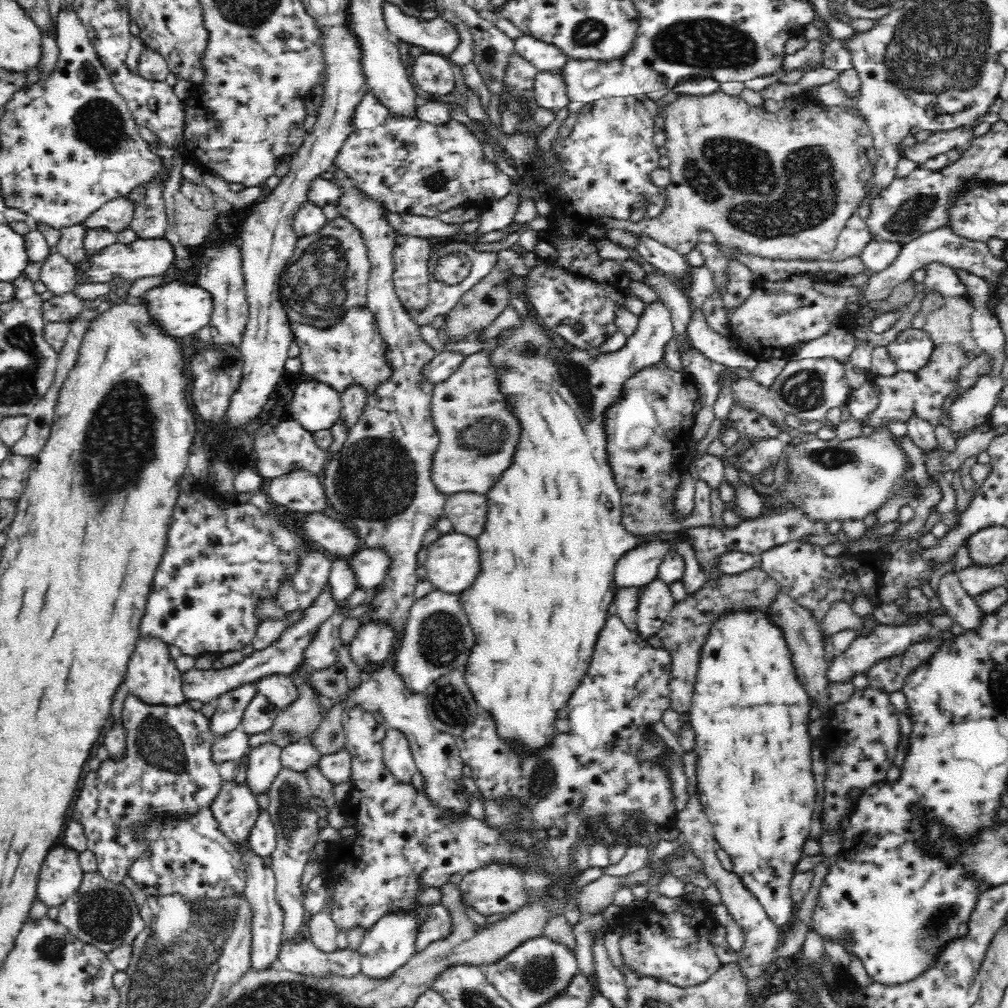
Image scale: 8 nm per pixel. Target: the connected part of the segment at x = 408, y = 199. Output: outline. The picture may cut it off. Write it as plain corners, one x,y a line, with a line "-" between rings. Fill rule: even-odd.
389,116
381,126
352,132
334,163
349,174
360,190
367,192
376,201
383,202
388,212
437,217
450,208
468,202
498,200
510,192
513,179
498,169
492,157
484,155
483,148
479,136
456,120
438,126
415,118

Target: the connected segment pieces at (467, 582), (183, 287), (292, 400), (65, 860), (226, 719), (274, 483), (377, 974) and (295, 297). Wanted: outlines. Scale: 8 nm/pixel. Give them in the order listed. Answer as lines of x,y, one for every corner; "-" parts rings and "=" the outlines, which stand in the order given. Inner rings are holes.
453,531
442,535
426,550
427,559
423,564
427,570
426,579
435,586
437,591
460,595
472,586
475,578
479,575
481,560
477,539
=
178,280
153,287
142,295
147,302
148,310
166,334
188,340
196,332
208,326
213,311
213,298
210,292
197,284
188,284
=
302,381
289,390
288,396
287,410
296,422
312,433
331,428
341,418
341,393
323,382
=
61,843
48,851
44,864
41,866
37,884
37,898
46,906
59,907
80,888
86,872
81,867
79,854
80,852
76,849
=
250,683
231,690
216,700
216,710
209,718
210,731
214,733
215,738
239,728
248,703
256,695
256,687
=
292,472
267,481
263,492
277,509
298,516
324,512
330,505
322,479
308,472
=
388,913
380,918
372,929
364,936
360,944
361,974
375,982
388,982
404,967
404,964
417,954
416,938
418,934
418,921
412,913
=
342,216
317,233
298,239
291,261
280,274
281,302
291,323
327,329
337,325
347,310
366,307
371,264
360,231

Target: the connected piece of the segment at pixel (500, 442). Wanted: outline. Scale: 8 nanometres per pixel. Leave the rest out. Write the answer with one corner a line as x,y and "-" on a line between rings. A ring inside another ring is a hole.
488,352
466,356
446,380
435,384
430,414
439,438
431,467
436,491
445,496
462,492
486,495
510,467
520,438
520,423
498,391

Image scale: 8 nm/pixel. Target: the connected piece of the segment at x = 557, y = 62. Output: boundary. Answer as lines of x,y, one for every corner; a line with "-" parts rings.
523,32
515,40
515,55
533,64
538,71
563,68
568,58
556,46

